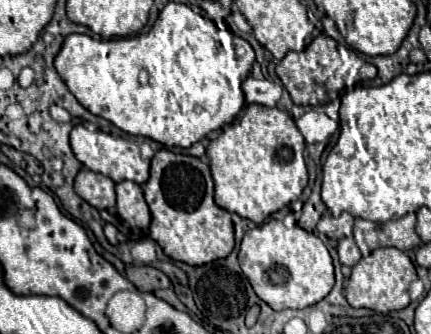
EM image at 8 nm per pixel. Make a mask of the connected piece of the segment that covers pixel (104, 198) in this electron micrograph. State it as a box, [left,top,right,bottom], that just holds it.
[75,168,115,210]

